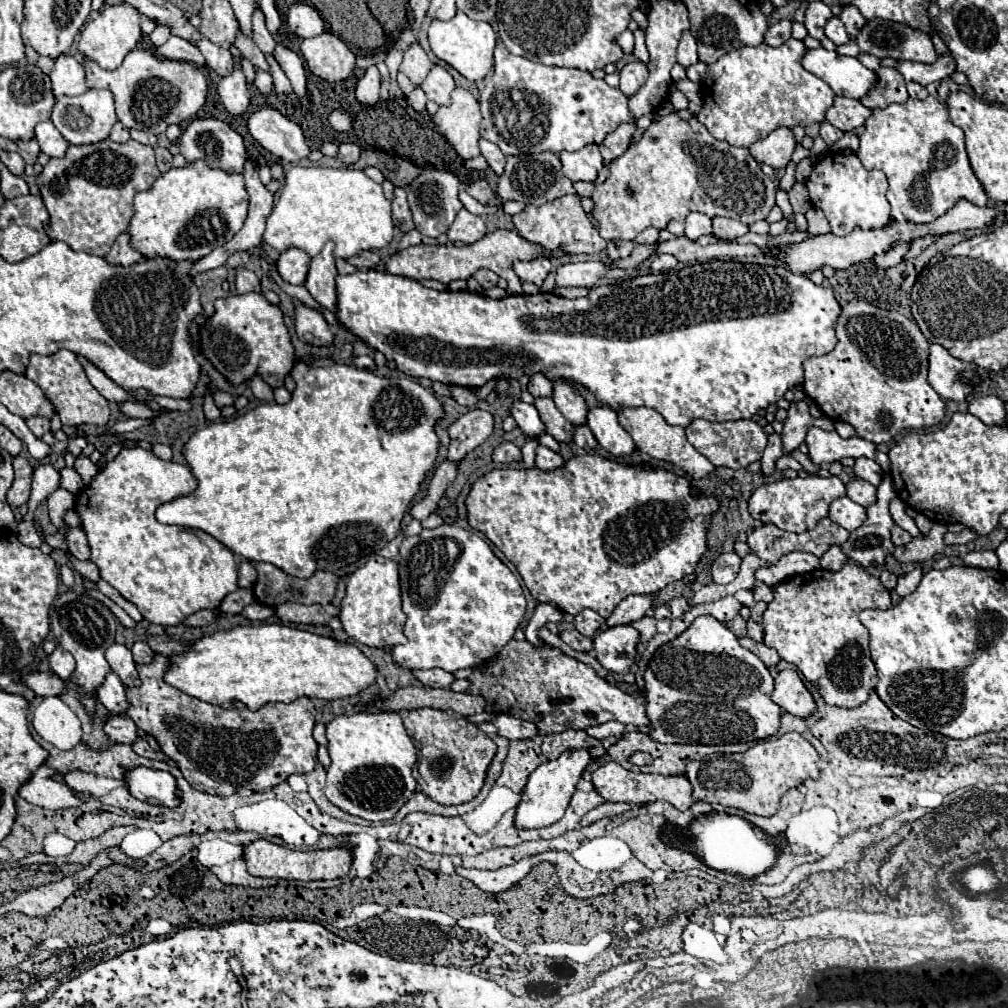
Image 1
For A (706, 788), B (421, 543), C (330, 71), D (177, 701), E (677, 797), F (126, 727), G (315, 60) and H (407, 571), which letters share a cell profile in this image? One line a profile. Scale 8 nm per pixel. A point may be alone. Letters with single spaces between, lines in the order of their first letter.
A
B H
C G
D
E
F

